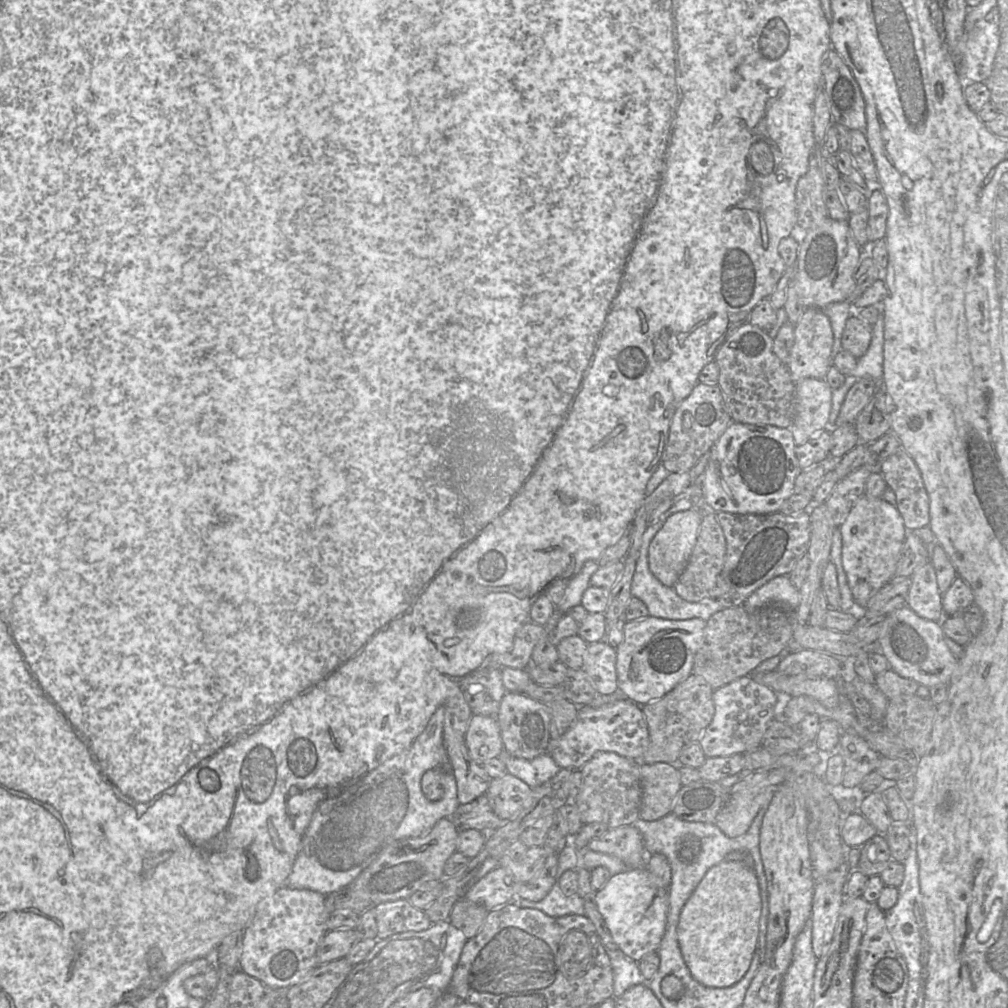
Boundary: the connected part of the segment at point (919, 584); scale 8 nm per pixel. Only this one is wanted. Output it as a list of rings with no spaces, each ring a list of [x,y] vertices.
[[[928,561],[915,569],[910,579],[906,605],[923,619],[941,622],[944,618],[942,594],[932,563]]]

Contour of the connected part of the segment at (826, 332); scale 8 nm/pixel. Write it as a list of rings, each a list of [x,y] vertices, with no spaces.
[[[806,308],[794,327],[794,344],[786,366],[794,383],[803,378],[825,379],[831,364],[833,331],[819,308]]]

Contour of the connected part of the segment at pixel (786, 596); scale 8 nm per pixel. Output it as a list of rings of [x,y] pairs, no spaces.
[[[786,575],[777,576],[755,590],[744,602],[745,608],[761,608],[777,604],[782,609],[795,611],[800,600],[797,590]]]

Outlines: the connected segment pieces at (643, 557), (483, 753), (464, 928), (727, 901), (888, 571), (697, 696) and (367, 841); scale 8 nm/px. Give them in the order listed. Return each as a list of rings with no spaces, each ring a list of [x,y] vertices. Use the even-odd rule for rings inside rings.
[[[680,497],[677,499],[674,505],[666,512],[661,514],[651,526],[648,526],[642,537],[642,544],[640,546],[639,556],[636,561],[636,568],[632,579],[631,595],[641,600],[648,609],[648,615],[669,619],[669,620],[688,620],[692,618],[700,618],[707,621],[714,613],[724,609],[723,606],[716,599],[706,599],[700,602],[688,602],[679,597],[673,587],[664,586],[650,571],[648,563],[648,548],[649,545],[662,528],[665,521],[669,516],[674,513],[690,510],[693,508],[692,502],[686,497]]]
[[[472,714],[464,739],[470,758],[478,765],[504,750],[496,717]]]
[[[459,898],[452,907],[448,921],[470,939],[479,932],[488,912],[481,905]]]
[[[724,860],[707,871],[683,906],[677,927],[683,959],[695,980],[707,987],[729,987],[745,975],[757,948],[761,911],[753,868]]]
[[[860,497],[839,527],[842,534],[842,565],[854,602],[866,608],[868,601],[895,575],[899,554],[907,535],[896,506],[883,498]]]
[[[690,674],[660,699],[643,705],[642,711],[649,733],[649,746],[640,762],[678,764],[681,752],[689,745],[698,743],[713,719],[713,692],[714,689],[703,677]]]
[[[439,706],[430,717],[425,729],[416,737],[410,747],[381,763],[356,784],[340,795],[325,798],[316,805],[310,823],[306,828],[292,871],[285,885],[291,889],[309,889],[324,896],[349,886],[357,876],[372,863],[381,851],[393,841],[421,837],[440,819],[449,818],[458,807],[455,777],[449,768],[449,760],[443,743],[443,722],[445,708]],[[430,769],[442,770],[444,796],[439,801],[429,801],[421,791],[422,775]]]

